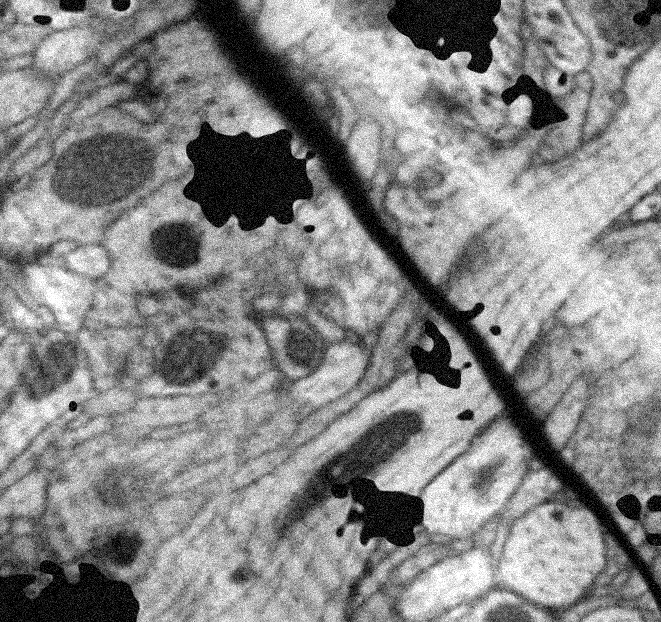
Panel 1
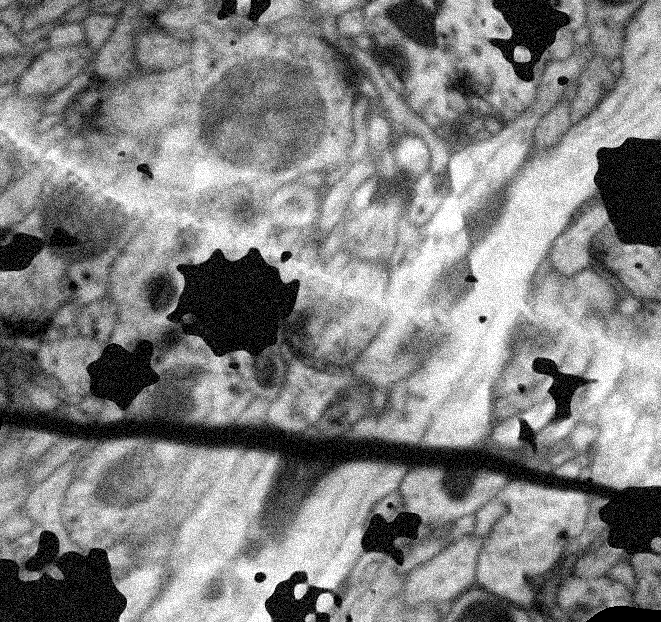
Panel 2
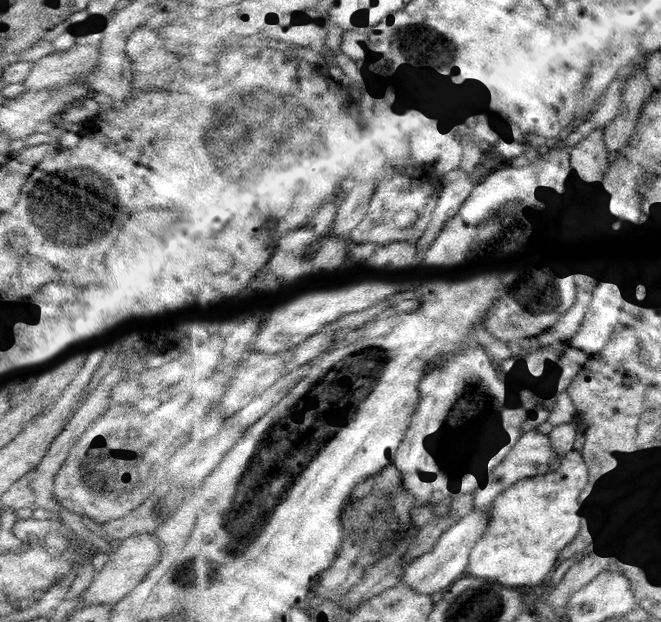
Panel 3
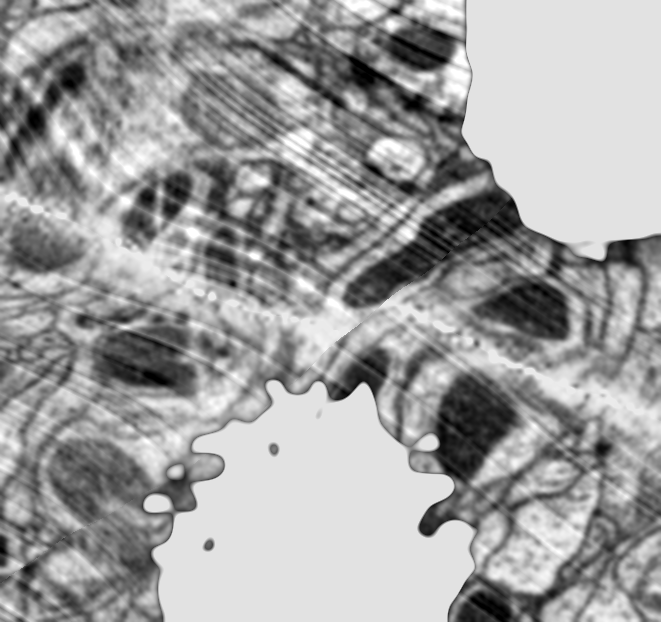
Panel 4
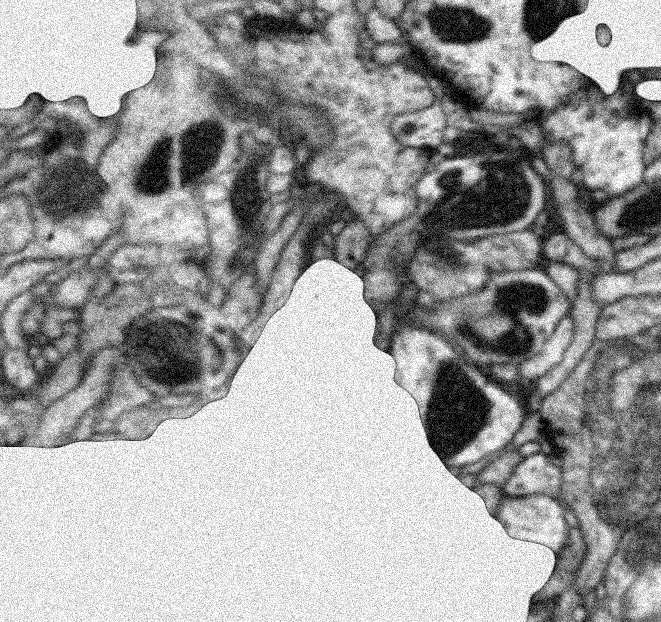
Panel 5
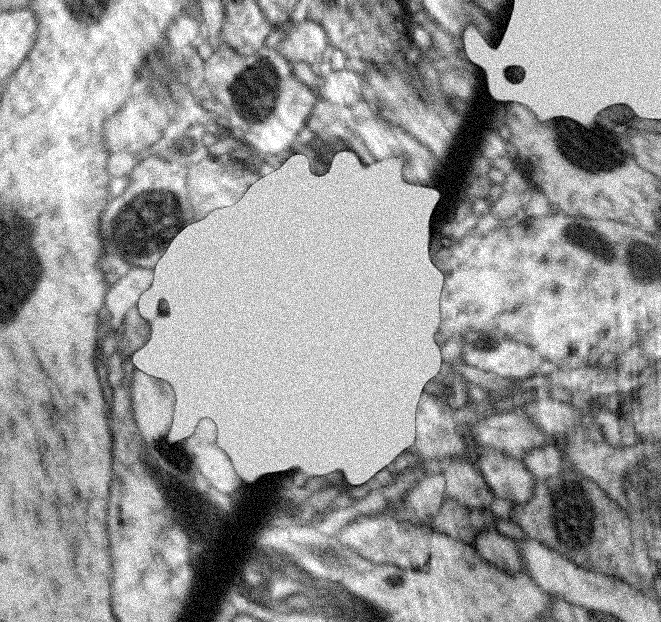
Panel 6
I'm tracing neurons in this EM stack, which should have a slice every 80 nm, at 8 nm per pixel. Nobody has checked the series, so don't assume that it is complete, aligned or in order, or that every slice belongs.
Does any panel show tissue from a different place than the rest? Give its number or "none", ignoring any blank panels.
6

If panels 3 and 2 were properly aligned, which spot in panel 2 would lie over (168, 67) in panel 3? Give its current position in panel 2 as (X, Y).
(170, 51)

